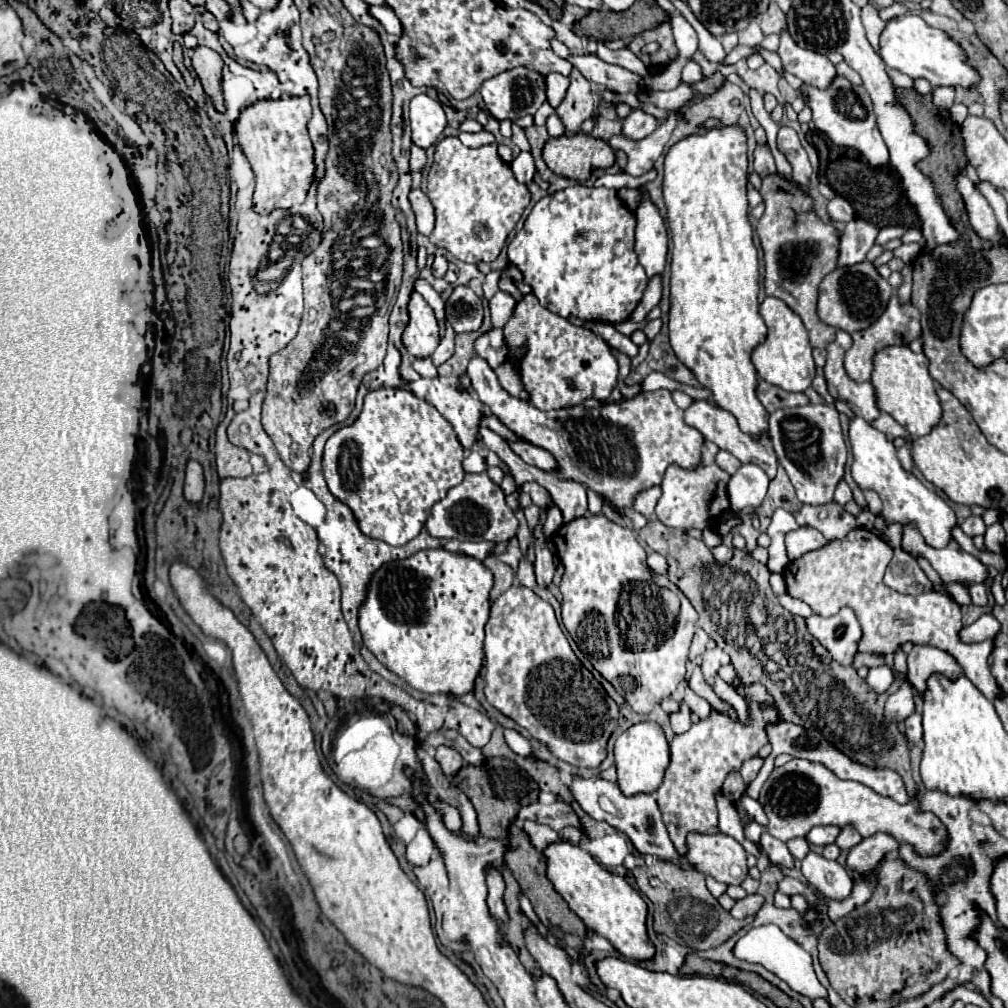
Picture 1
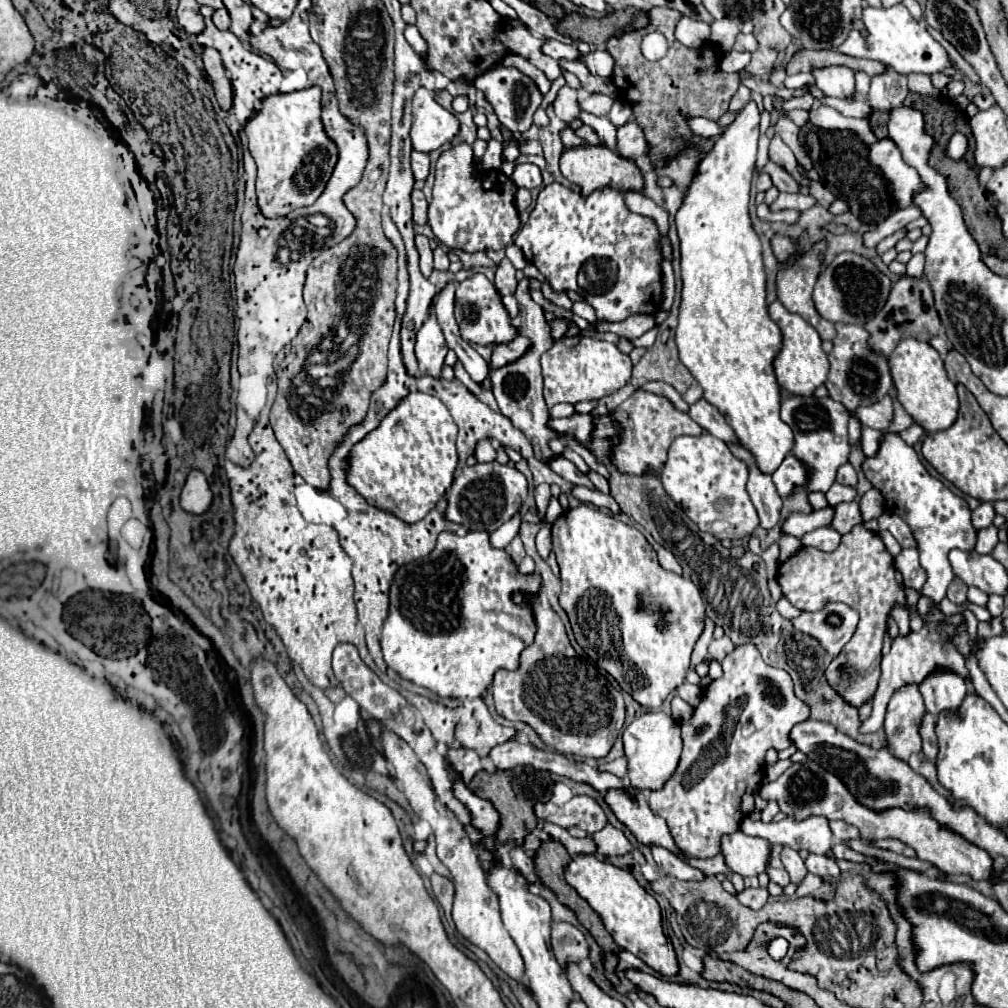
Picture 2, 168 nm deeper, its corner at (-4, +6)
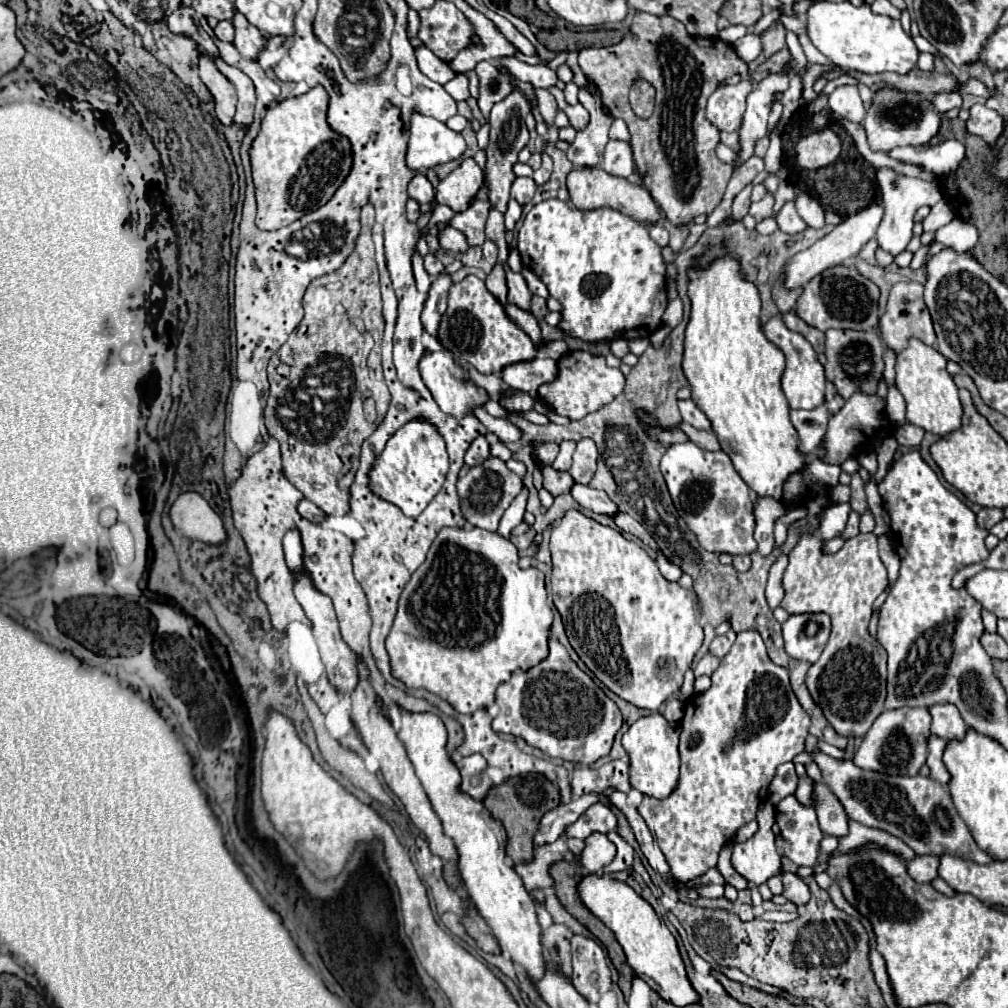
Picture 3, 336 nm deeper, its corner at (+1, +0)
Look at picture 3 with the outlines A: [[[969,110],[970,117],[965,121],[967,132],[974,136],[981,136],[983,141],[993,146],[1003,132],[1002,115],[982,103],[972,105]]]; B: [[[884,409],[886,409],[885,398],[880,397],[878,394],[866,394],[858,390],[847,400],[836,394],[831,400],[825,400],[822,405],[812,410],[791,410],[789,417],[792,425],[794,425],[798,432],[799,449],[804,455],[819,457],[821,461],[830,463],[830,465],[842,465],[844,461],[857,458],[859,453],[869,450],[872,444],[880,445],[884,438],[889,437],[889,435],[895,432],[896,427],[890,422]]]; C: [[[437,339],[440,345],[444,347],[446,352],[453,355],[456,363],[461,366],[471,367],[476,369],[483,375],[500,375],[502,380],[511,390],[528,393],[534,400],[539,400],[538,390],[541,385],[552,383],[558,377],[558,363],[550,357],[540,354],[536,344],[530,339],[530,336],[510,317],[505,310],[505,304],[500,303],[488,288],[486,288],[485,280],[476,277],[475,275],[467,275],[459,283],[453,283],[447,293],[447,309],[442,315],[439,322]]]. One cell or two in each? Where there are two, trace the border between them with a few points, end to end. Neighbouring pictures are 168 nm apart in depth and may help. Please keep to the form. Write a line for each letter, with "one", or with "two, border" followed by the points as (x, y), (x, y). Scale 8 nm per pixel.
A: one
B: two, border (846, 400), (827, 421), (825, 432), (820, 441), (823, 452), (818, 456)
C: two, border (541, 354), (529, 361), (509, 364), (501, 374)

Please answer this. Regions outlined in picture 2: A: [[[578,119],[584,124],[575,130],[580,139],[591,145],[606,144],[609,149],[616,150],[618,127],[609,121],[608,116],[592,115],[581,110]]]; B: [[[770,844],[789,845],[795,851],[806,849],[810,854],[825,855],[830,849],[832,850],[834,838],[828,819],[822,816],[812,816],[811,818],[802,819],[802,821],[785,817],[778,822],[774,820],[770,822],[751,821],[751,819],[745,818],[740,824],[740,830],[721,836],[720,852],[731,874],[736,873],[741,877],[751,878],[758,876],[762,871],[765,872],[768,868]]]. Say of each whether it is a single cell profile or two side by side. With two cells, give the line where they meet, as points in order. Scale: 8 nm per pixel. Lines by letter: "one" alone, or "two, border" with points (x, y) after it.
A: two, border (584, 124), (588, 124), (604, 143)
B: two, border (740, 830), (747, 834), (764, 838), (770, 843)

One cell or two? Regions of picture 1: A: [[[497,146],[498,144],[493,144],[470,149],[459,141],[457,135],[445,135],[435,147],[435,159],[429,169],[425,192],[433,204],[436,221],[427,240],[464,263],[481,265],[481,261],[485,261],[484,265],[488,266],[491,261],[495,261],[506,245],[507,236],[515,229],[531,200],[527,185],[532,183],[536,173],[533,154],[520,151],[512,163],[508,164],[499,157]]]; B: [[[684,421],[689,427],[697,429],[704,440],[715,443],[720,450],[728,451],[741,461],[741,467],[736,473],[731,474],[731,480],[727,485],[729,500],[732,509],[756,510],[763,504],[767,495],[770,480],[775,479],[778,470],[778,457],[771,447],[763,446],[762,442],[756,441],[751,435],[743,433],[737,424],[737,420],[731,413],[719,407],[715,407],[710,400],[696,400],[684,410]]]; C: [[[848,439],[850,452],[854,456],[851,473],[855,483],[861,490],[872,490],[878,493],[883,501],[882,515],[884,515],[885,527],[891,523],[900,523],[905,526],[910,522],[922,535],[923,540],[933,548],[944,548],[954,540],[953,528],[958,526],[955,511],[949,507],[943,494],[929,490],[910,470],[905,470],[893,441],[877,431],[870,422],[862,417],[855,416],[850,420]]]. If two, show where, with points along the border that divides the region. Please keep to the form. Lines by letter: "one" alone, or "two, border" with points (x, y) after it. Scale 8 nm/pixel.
A: two, border (510, 164), (512, 176), (526, 186)
B: two, border (741, 464), (756, 464), (769, 480)
C: one

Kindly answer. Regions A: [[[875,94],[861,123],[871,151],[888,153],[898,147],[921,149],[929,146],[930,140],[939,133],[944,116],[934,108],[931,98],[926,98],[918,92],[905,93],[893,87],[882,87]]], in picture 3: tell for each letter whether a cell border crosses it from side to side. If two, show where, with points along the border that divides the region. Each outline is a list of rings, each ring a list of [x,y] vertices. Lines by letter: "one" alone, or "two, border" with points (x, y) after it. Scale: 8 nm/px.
A: one

